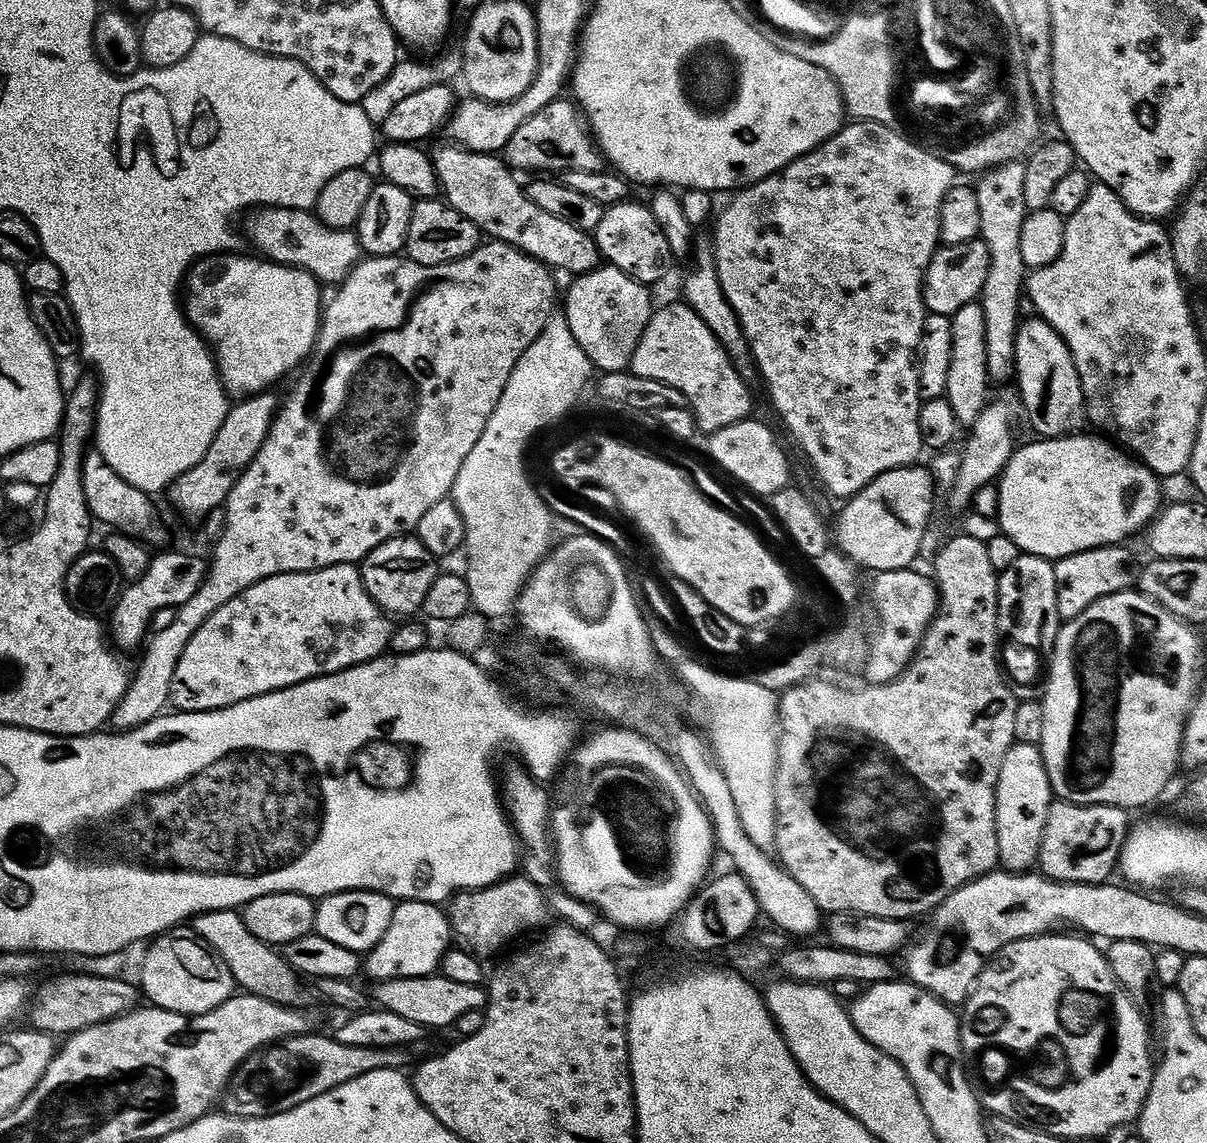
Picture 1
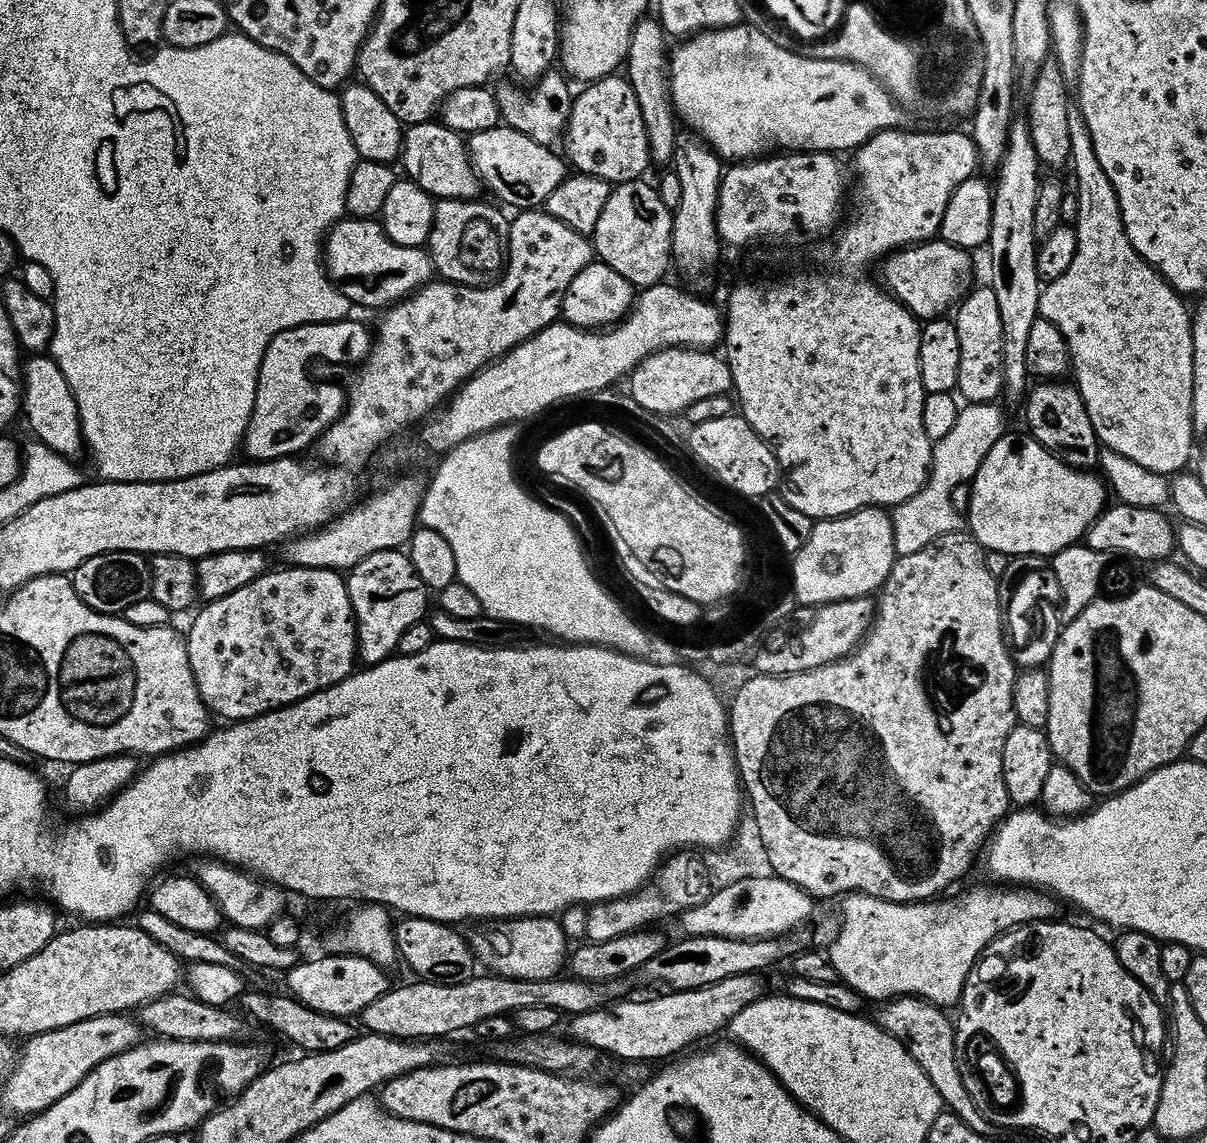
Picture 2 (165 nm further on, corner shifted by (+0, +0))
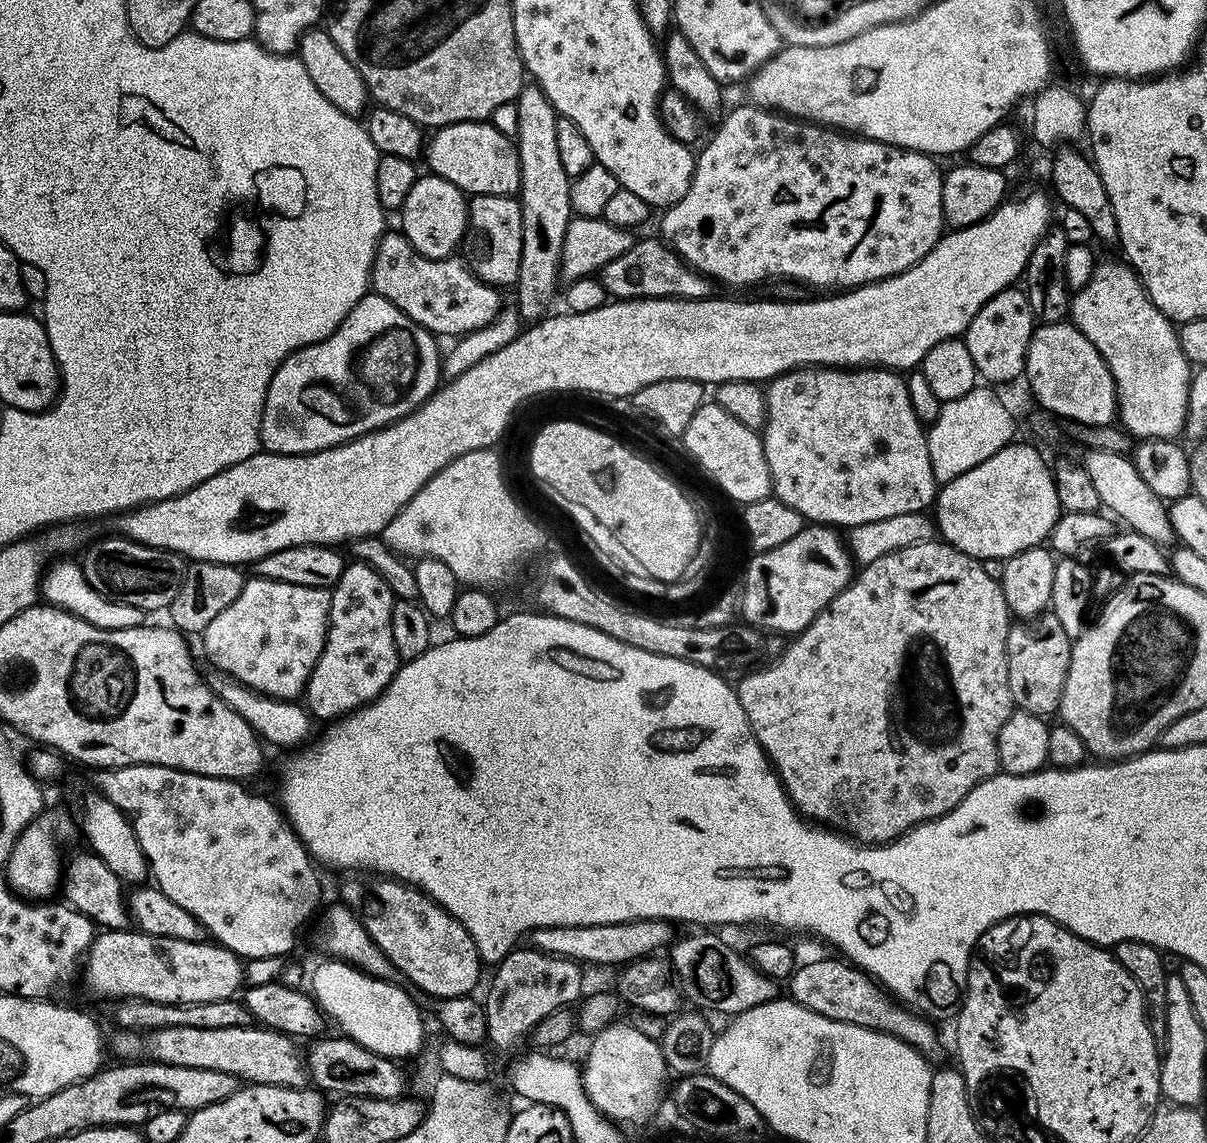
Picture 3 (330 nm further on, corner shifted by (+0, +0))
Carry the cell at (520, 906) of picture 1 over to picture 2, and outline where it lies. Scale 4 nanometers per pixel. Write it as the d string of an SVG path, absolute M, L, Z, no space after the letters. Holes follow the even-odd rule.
M527 916L527 917L516 917L512 920L497 921L488 925L485 925L484 928L477 932L476 936L469 937L469 948L472 949L473 959L477 962L477 965L480 965L484 968L487 973L491 975L512 977L515 980L548 980L553 979L559 972L559 968L563 967L563 964L566 960L566 955L568 952L568 939L564 934L559 921L555 917L542 917L542 916Z

